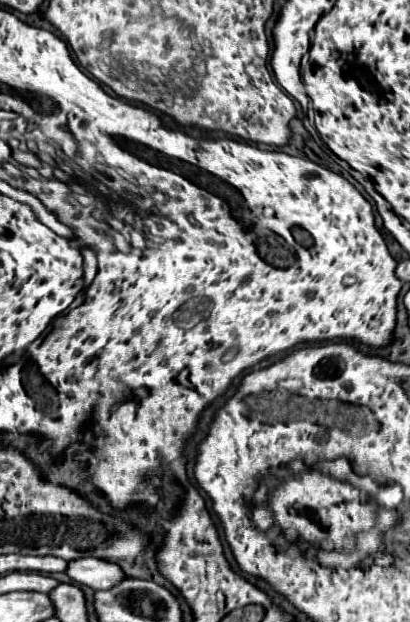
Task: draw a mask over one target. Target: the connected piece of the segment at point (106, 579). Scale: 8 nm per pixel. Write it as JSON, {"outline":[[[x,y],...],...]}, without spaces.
{"outline":[[[83,558],[71,560],[69,564],[71,568],[67,568],[67,576],[77,584],[89,586],[93,590],[109,590],[127,578],[127,574],[115,562],[107,560]]]}

